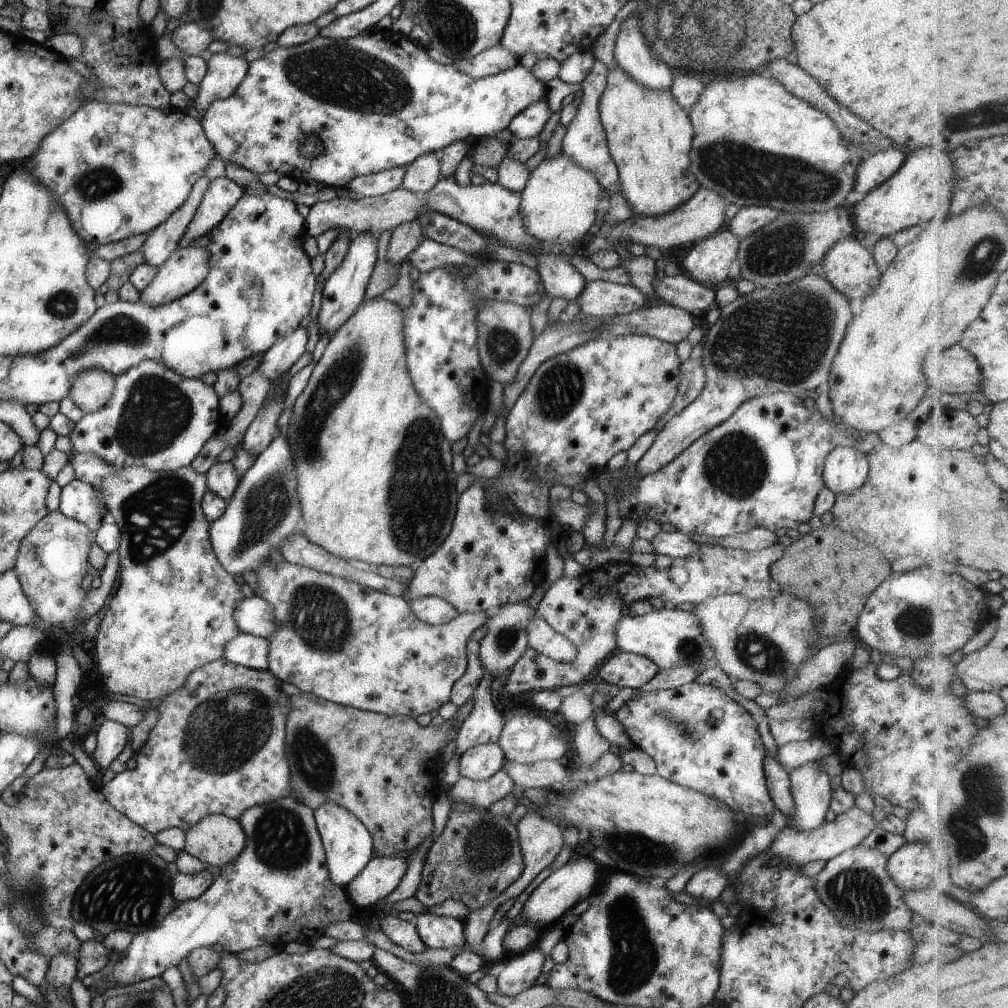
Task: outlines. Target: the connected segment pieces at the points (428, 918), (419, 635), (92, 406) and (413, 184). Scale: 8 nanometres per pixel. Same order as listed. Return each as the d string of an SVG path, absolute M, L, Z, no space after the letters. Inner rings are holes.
M422 912L413 922L419 938L430 949L448 949L464 942L464 922L453 917L438 917Z
M267 558L255 568L257 596L271 606L278 624L268 640L268 669L280 680L338 705L386 717L417 718L449 701L453 683L466 667L465 644L475 628L488 619L495 607L478 613L459 613L444 625L421 622L403 597L367 590L353 581L291 564L283 559L275 568Z
M101 369L80 371L69 389L69 397L84 415L102 408L113 392L112 374Z
M439 152L419 155L406 165L400 188L412 193L427 192L440 177Z

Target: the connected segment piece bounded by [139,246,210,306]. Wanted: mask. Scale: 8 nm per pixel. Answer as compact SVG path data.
M183 247L175 249L158 266L158 273L140 293L141 302L151 306L171 303L173 299L190 293L208 273L208 250L205 247Z

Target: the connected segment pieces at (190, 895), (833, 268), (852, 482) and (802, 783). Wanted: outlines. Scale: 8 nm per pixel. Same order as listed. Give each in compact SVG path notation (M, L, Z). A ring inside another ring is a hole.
M207 867L195 874L176 873L170 880L170 891L177 903L196 899L207 890L215 877L214 870Z
M853 237L831 245L819 263L825 280L848 300L863 300L877 288L879 270L872 254Z
M835 447L824 458L822 481L833 494L863 486L868 473L866 455L849 447Z
M806 762L788 773L794 811L787 820L795 831L808 831L820 825L830 806L830 776L816 762Z

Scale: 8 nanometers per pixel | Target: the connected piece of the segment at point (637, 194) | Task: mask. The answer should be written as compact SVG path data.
M618 66L606 74L597 110L600 116L611 160L618 170L616 190L623 194L632 216L663 215L685 202L698 188L696 178L689 172L688 150L693 129L688 111L675 100L670 89L650 89L634 81Z

